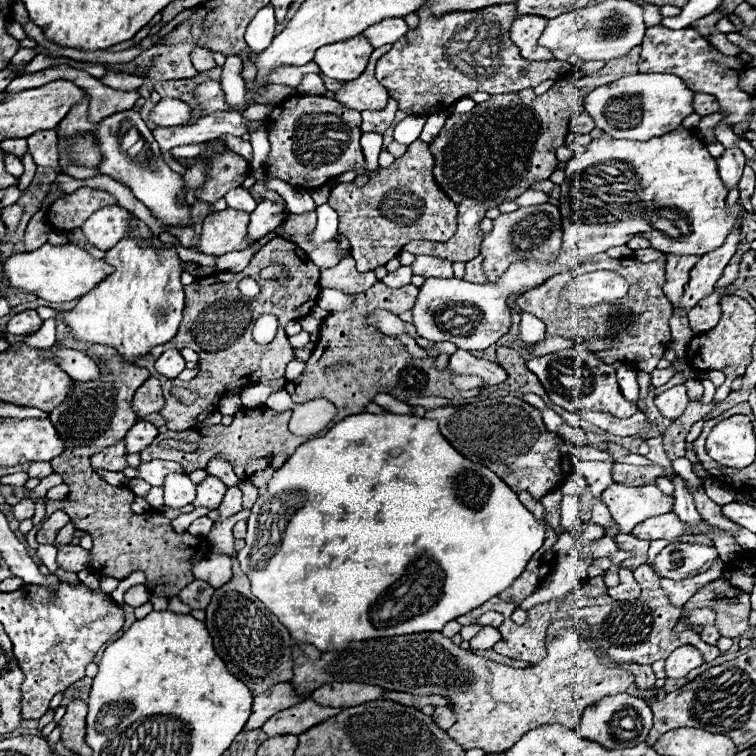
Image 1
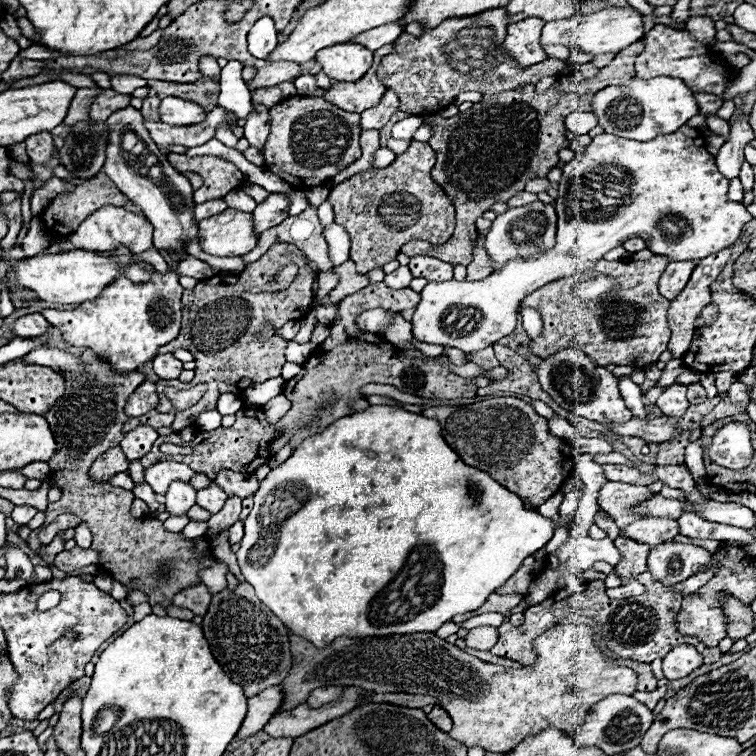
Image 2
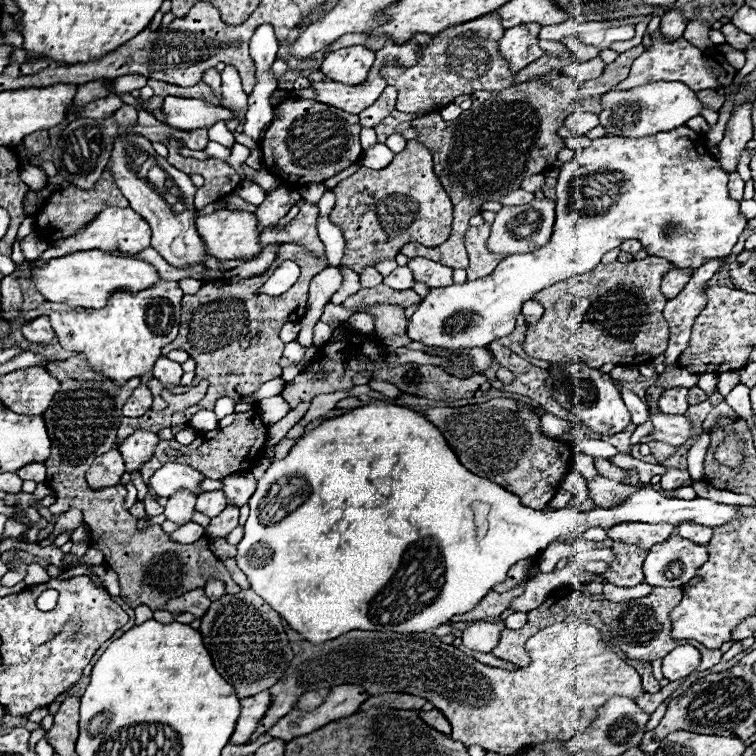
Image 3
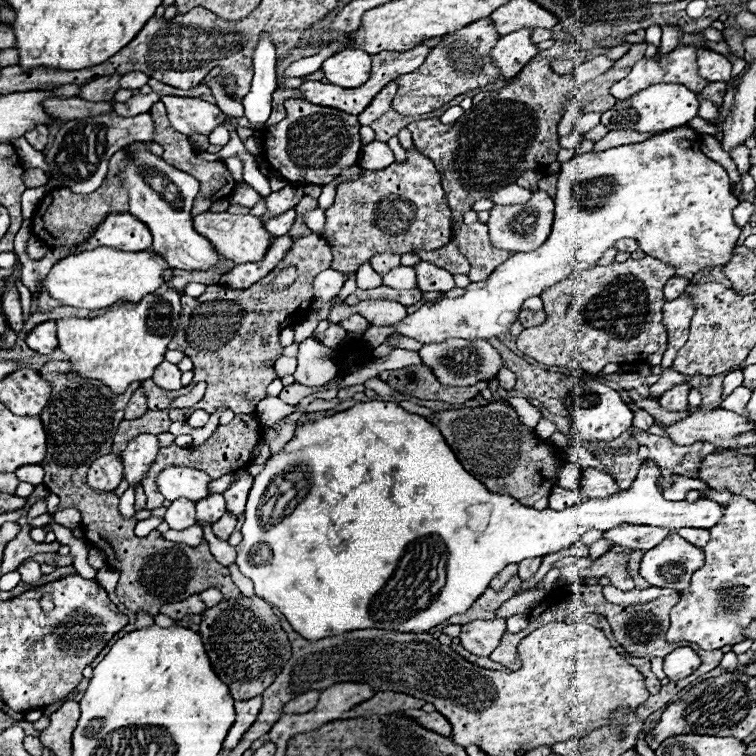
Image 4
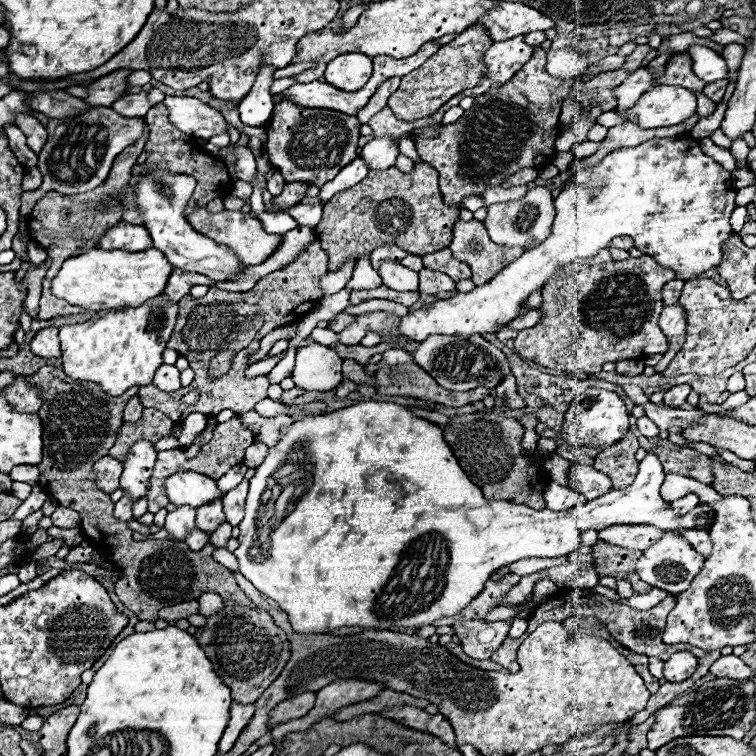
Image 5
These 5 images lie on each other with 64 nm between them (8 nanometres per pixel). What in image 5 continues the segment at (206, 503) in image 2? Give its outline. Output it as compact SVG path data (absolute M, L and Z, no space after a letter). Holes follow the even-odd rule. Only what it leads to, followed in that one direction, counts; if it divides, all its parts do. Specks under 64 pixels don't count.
M214 500L210 504L204 504L196 508L196 526L204 532L214 532L216 524L224 522L224 512L222 512L222 500Z

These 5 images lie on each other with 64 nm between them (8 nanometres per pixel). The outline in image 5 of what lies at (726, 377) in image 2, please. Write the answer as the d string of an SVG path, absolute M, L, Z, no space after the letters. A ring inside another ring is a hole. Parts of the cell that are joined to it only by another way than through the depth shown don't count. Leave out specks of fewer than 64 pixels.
M736 372L736 374L732 374L730 378L728 378L728 382L726 382L726 390L730 392L730 394L734 394L734 392L738 392L738 390L744 390L744 376L742 376L742 372Z

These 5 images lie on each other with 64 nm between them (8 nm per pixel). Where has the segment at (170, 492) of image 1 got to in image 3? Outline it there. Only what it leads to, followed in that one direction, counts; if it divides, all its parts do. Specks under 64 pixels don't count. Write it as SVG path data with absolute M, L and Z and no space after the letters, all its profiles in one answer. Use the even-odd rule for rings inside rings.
M178 490L174 496L168 498L168 504L166 504L166 518L172 520L172 522L178 522L178 524L186 524L190 522L192 518L192 512L194 512L194 504L196 504L196 496L188 490Z

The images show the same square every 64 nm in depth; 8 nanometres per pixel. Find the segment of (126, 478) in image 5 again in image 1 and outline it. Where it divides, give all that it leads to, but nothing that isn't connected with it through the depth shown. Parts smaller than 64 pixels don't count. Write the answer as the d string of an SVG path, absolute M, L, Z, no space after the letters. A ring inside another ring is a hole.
M138 420L126 434L126 450L128 452L142 452L148 444L152 444L152 440L158 436L158 430L154 424L146 422L146 420Z

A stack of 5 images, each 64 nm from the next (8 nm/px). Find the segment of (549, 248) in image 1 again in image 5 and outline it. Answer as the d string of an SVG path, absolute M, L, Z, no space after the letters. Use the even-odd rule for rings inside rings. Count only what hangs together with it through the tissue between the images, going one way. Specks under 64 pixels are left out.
M528 190L528 194L522 200L488 206L488 216L484 220L484 226L488 228L492 242L496 242L498 246L508 246L508 248L520 246L524 250L530 250L542 244L542 240L550 234L552 220L554 220L554 200L550 196L550 190Z

